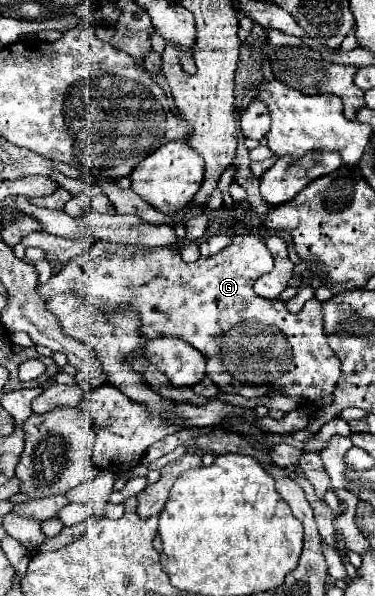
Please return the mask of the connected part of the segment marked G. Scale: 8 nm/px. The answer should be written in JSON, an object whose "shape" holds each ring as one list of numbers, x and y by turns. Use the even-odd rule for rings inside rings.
{"shape":[[259,233,235,235,223,251,211,257,199,257,195,263,185,263,179,251,171,247,149,249,97,241,81,257,67,261,63,269,49,279,49,283,39,285,39,295,47,299,63,291,77,291,83,297,91,297,93,307,101,313,117,313,123,309,139,311,143,337,179,337,199,349,207,359,207,377,225,393,261,397,267,391,277,391,283,395,303,395,305,399,333,395,341,369,323,333,321,303,313,297,305,303,303,311,293,315,285,309,283,301,267,301,253,295,253,283,271,269,273,259,265,245,265,237]]}

